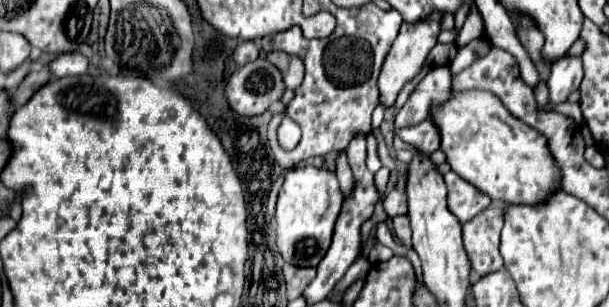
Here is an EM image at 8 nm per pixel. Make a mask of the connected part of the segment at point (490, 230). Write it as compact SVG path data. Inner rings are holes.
M490 204L478 216L462 226L464 250L472 262L472 270L478 276L486 276L502 268L502 256L498 252L498 240L502 230L504 206Z

